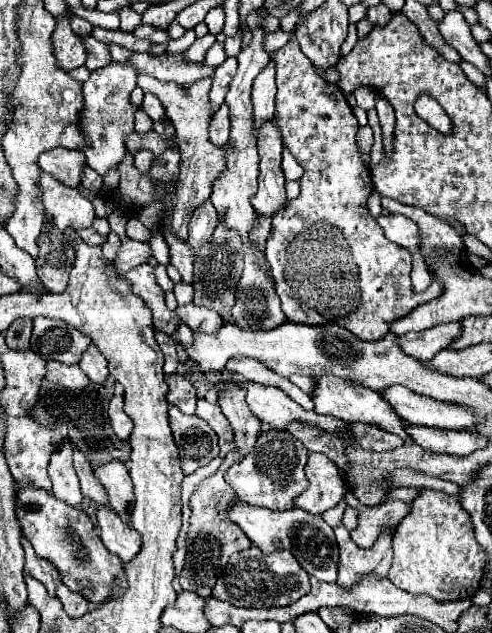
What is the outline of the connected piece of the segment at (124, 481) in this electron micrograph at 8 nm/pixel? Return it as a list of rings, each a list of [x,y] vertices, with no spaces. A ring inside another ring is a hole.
[[[113,461],[113,463],[97,467],[95,477],[101,481],[101,485],[107,491],[109,507],[117,515],[129,517],[135,505],[135,495],[133,495],[133,483],[131,483],[127,467],[119,461]]]

